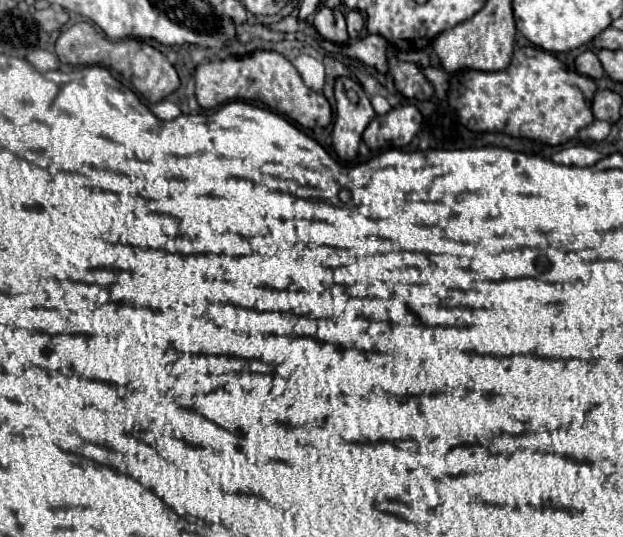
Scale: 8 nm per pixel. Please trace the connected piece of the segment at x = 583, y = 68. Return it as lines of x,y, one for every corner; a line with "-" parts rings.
582,52
578,58
576,58
576,70
588,78
602,78
604,76
604,70
602,70
602,64
600,60
596,58
594,52

